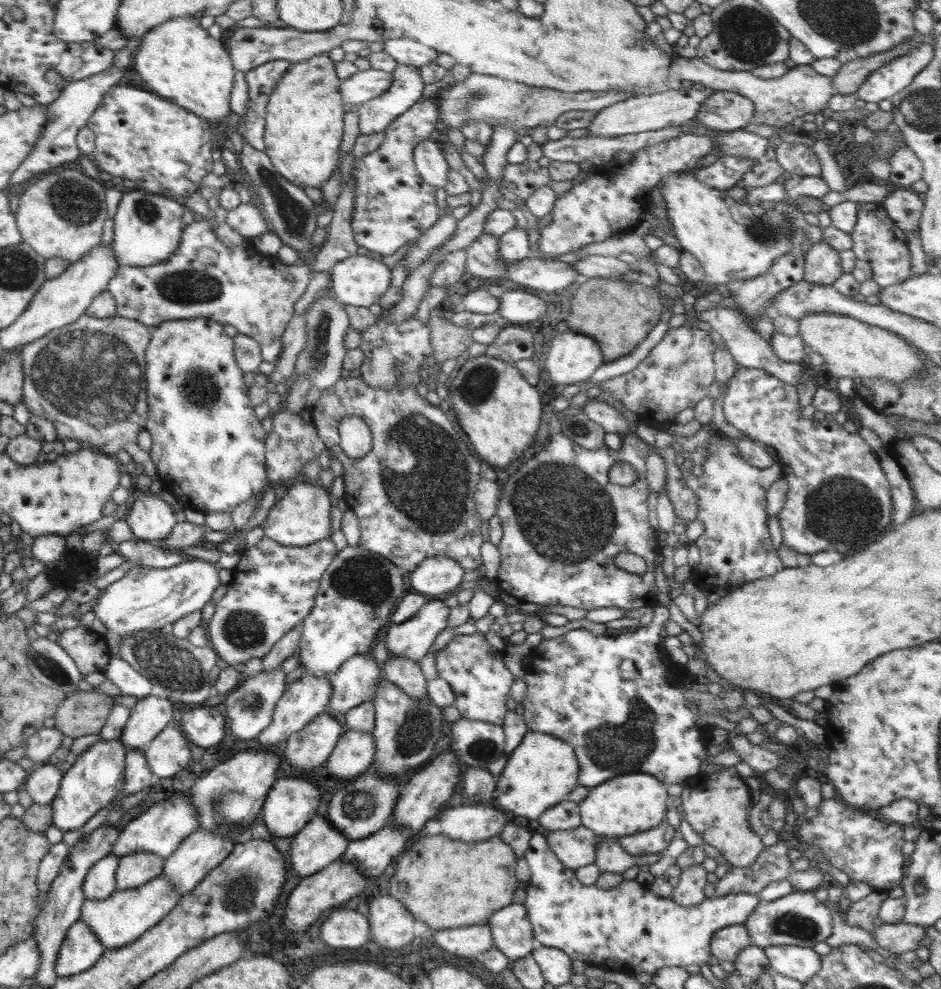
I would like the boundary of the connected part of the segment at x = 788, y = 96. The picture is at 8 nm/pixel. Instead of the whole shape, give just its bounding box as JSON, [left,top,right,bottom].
[670,56,836,129]

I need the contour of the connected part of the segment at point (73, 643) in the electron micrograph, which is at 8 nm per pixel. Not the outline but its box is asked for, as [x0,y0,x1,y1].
[56,627,112,676]

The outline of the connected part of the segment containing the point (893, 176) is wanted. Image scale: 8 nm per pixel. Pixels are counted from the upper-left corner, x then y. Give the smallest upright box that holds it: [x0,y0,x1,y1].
[888,141,922,188]

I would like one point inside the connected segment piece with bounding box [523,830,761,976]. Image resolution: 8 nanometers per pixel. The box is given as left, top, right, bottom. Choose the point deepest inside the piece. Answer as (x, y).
(629, 928)

